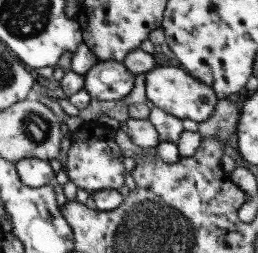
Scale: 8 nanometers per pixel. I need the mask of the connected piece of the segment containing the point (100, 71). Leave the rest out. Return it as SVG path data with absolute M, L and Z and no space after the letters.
M98 61L84 76L83 90L99 101L123 100L133 89L134 75L122 63Z

